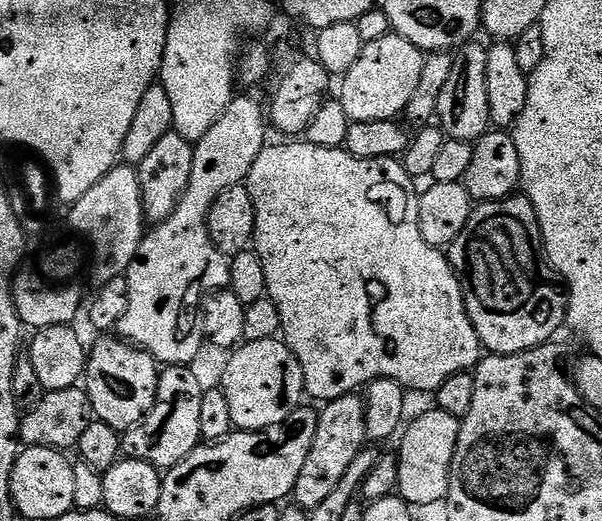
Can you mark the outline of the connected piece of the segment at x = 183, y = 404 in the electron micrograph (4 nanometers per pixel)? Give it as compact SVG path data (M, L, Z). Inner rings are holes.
M168 366L158 376L158 401L154 403L148 419L151 438L144 458L159 472L174 472L190 453L191 457L203 445L200 404L204 386L198 383L198 378L192 371L184 366Z

